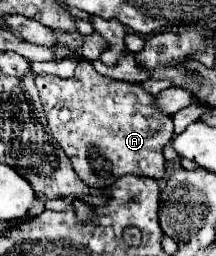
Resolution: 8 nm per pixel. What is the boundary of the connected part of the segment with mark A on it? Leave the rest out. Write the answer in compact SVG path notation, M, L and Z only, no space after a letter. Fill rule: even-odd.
M79 66L71 78L57 78L51 74L37 74L35 86L39 90L39 98L45 108L45 116L49 122L49 128L53 132L53 138L57 138L59 146L69 156L77 176L89 186L89 188L107 188L113 180L125 174L137 174L137 176L149 176L149 178L163 178L165 174L165 158L163 158L163 146L173 138L173 120L171 114L155 108L155 96L145 92L141 84L121 82L107 76L97 74L91 66ZM97 152L103 158L103 168L97 168L91 160L91 154Z

